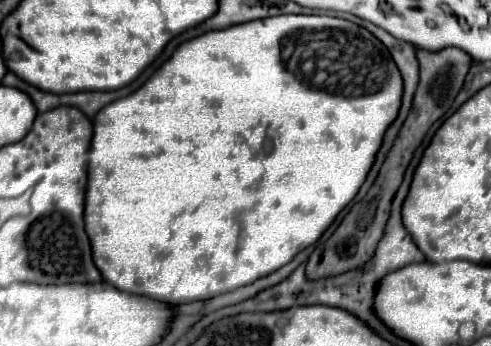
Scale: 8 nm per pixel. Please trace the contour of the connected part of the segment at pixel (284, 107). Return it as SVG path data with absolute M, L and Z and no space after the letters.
M276 16L252 20L226 30L212 30L182 42L134 94L104 106L92 120L94 134L90 140L86 166L88 184L84 198L84 224L96 268L114 288L166 304L206 300L246 286L278 270L300 250L314 244L334 222L338 212L356 196L370 166L374 164L374 156L382 144L382 134L398 116L400 98L402 78L396 64L390 60L388 50L366 28L360 28L348 20L332 16Z

